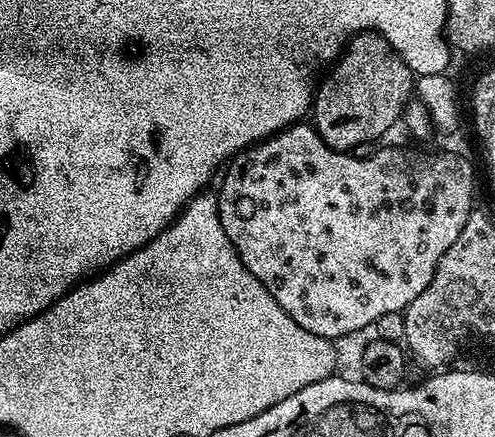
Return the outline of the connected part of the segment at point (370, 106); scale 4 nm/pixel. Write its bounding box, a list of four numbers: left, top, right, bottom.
[311,32,415,152]

